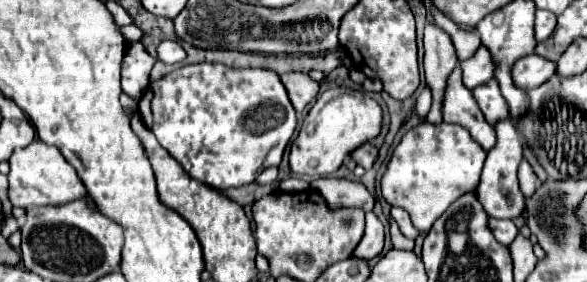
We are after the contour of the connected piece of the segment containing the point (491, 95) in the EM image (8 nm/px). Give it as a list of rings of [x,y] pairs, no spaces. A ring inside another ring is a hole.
[[[491,79],[489,83],[483,83],[479,85],[477,89],[473,89],[473,95],[485,115],[485,119],[495,125],[495,121],[499,117],[507,117],[509,115],[509,107],[505,105],[505,99],[501,97],[501,91],[499,91],[499,85],[497,85],[497,79]]]

